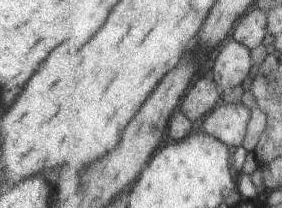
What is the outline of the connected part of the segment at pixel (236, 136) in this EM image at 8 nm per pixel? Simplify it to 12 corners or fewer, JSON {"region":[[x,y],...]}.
{"region":[[224,102],[201,129],[238,147],[247,139],[253,110]]}

